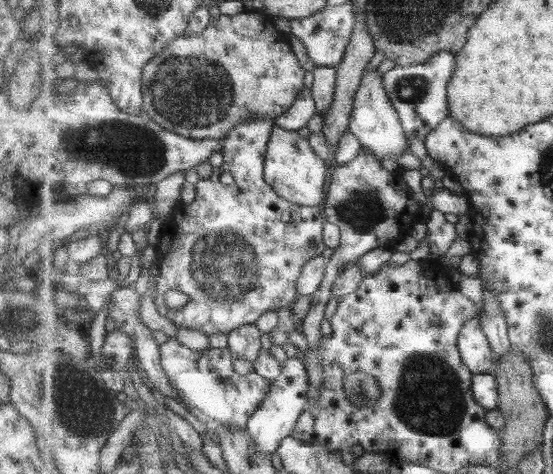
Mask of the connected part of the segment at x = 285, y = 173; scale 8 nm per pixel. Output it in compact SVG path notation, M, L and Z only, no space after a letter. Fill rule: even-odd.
M274 126L271 142L268 144L264 175L266 181L279 196L301 206L322 206L325 202L323 198L326 198L327 165L315 152L309 138L304 138L297 131Z

